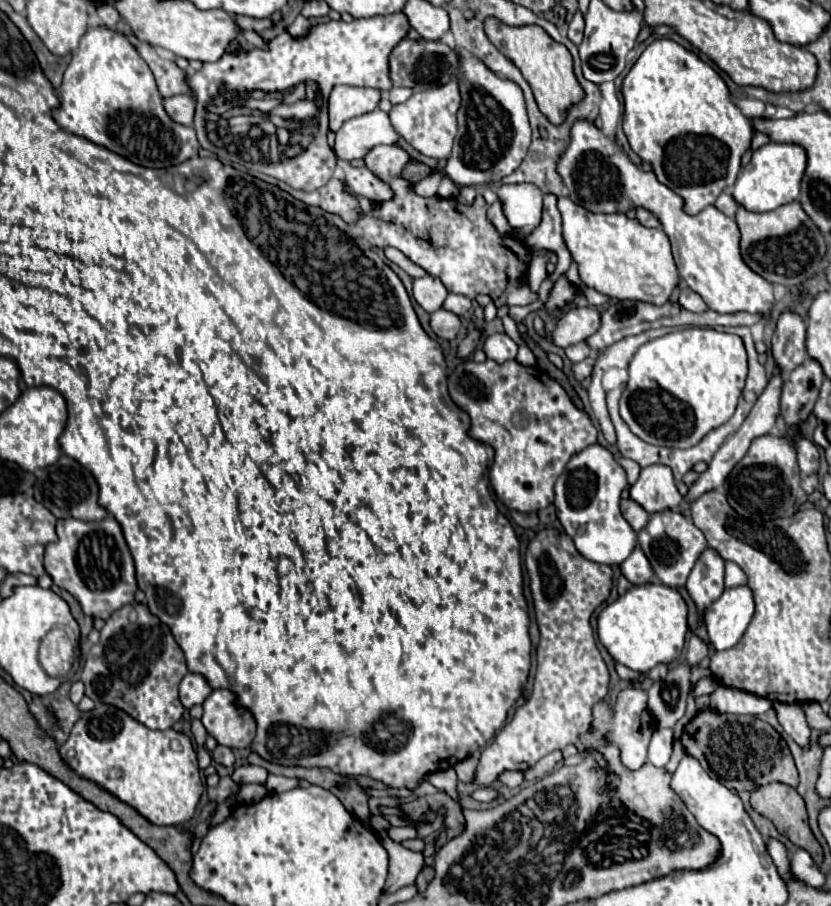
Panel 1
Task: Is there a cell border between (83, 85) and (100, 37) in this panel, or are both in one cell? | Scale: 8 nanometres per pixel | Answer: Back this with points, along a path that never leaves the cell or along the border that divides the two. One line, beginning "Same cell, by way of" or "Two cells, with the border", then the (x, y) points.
Same cell, by way of (98, 73)

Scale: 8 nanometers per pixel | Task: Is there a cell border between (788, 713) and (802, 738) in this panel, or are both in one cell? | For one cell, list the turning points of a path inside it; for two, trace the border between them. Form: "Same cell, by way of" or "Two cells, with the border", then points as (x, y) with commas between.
Same cell, by way of (802, 735)

